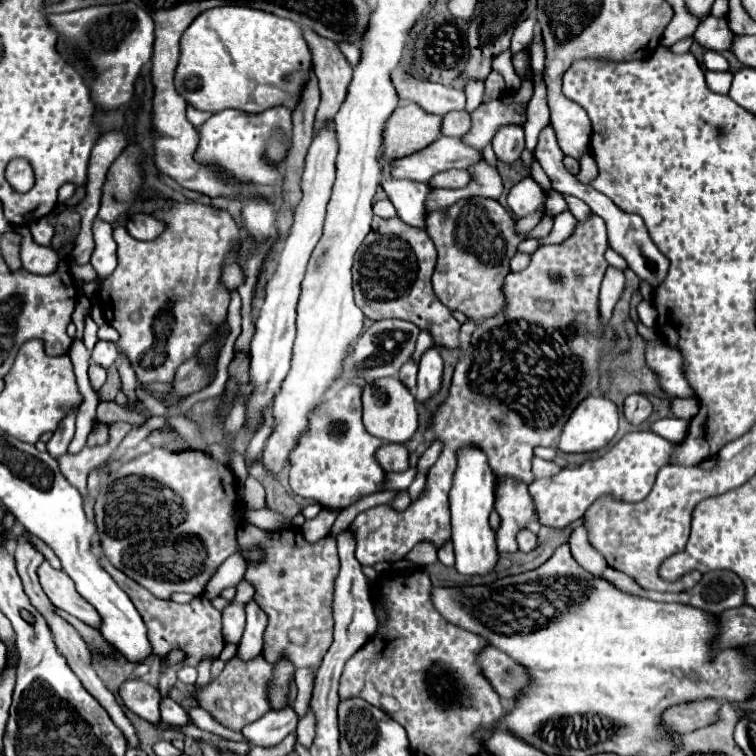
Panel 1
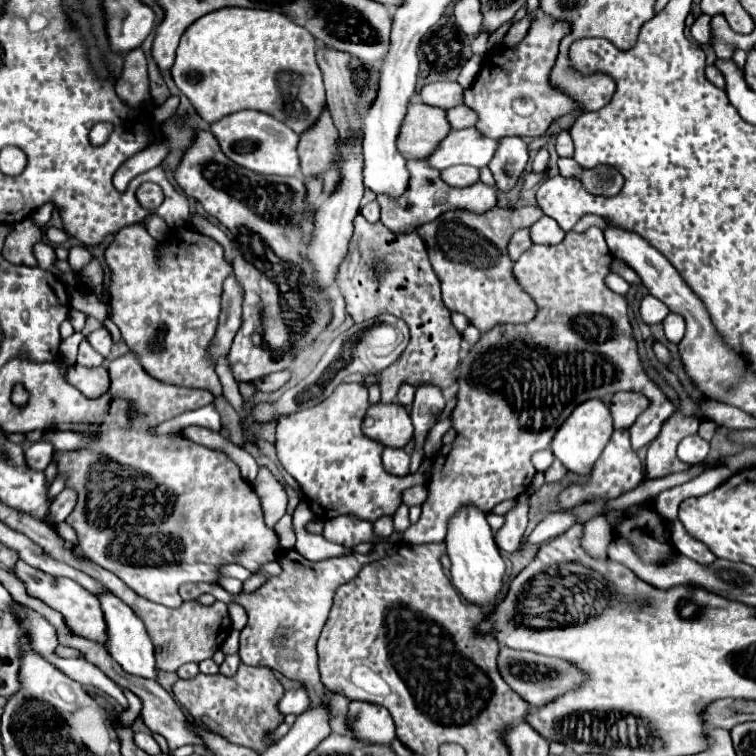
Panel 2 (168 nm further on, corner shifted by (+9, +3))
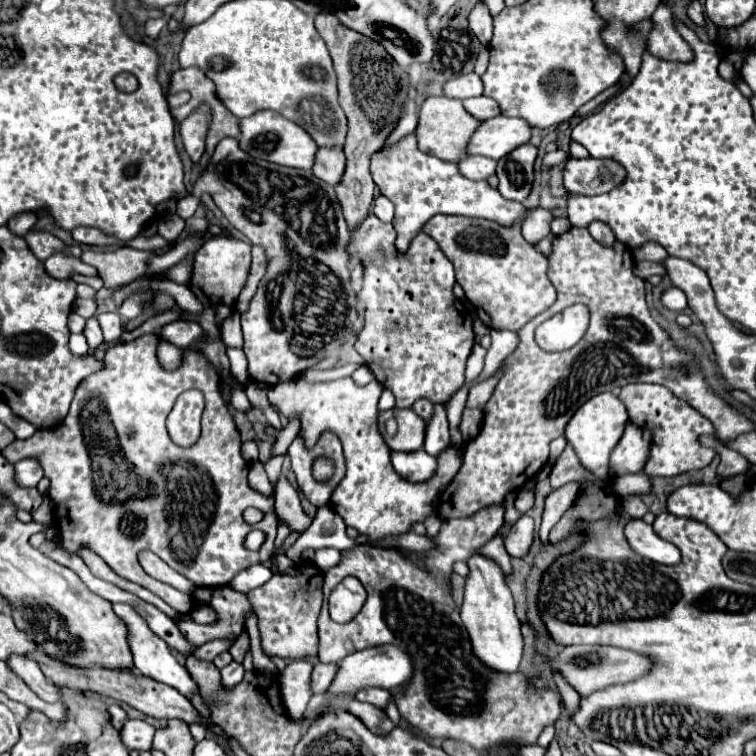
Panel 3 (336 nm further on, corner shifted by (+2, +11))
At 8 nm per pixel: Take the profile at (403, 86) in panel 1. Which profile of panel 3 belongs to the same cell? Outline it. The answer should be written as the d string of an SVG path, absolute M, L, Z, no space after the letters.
M464 74L458 78L452 78L444 84L444 94L448 98L472 98L472 96L480 96L482 94L482 80L478 74Z

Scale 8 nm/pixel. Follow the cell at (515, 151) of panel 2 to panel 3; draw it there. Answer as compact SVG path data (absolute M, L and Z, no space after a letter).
M522 144L498 160L496 176L500 178L498 190L504 198L522 202L532 188L534 180L534 160L538 148L534 144Z

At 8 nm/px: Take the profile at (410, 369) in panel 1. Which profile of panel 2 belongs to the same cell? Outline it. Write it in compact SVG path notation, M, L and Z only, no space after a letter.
M403 384L401 390L399 390L399 394L397 394L397 402L399 402L401 406L409 408L409 406L413 404L413 398L415 398L415 388L409 386L409 384Z

